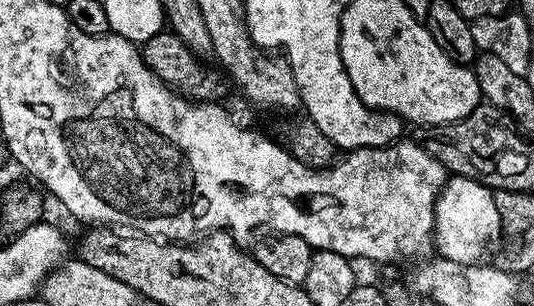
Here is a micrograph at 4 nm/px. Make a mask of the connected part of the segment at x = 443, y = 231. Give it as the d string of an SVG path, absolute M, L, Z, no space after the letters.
M451 175L434 201L434 238L443 260L468 266L491 263L502 242L500 210L496 210L494 192L475 180Z

